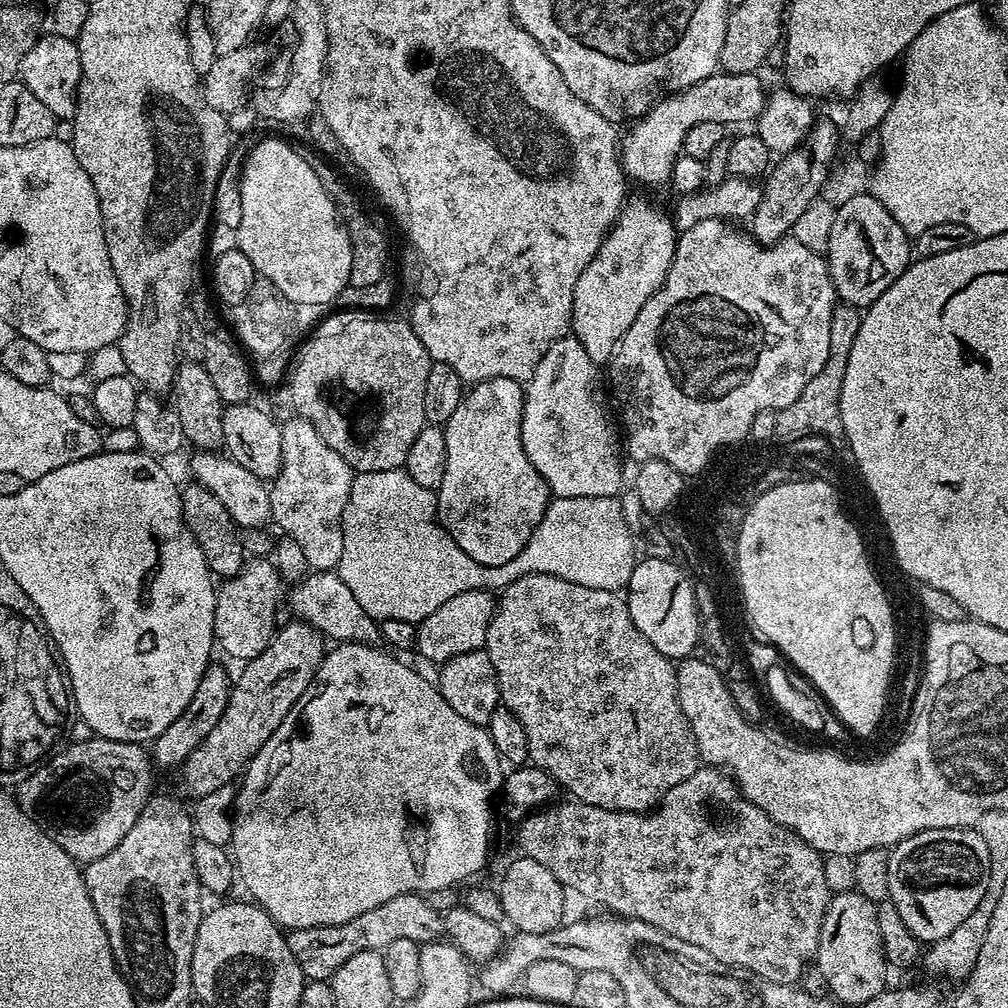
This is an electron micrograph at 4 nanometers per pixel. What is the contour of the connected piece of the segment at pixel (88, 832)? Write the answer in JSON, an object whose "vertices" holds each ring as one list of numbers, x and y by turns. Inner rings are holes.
{"vertices":[[96,736,90,742,72,742,69,745,69,748,61,747,55,754,49,755,39,768,15,785,14,795,22,811,47,836,54,838,72,860,86,865,102,858,102,854,110,854,110,850,114,850,114,846,126,838,130,826,138,822,138,814,142,814,146,802,154,794,154,764,141,745,108,740,104,736]]}

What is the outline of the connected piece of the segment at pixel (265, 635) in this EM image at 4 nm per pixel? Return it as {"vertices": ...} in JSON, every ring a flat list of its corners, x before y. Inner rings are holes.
{"vertices":[[252,558,245,563,244,569,237,576,227,577,216,589,214,606,215,643,228,656,239,662,258,658,262,650,272,641,278,631,276,607,280,604,280,595,285,585,271,559]]}

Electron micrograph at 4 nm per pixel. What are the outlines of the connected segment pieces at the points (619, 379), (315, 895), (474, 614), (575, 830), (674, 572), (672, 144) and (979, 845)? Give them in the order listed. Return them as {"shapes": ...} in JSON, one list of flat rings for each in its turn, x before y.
{"shapes":[[[703,220,694,222,694,226,683,229,677,235,676,249,670,270,662,282,662,286,638,310,638,318,634,318,634,326,626,330,624,337,618,342,612,359,606,368,606,380,612,383,612,392,616,395,616,404,620,407,618,420,622,425,622,436,626,441,626,452,636,459,635,463,641,465,648,460,661,460,670,462,674,470,681,473,693,472,700,468,708,458,709,452,724,441,735,440,740,433,748,428,752,416,760,408,769,409,772,405,778,409,790,406,794,402,800,388,826,366,826,358,830,354,830,318,832,310,838,301,832,279,828,273,827,259,821,253,809,250,802,246,792,235,787,235,770,246,762,245,747,231,739,232,739,227,733,226,727,220]],[[340,642,335,645,336,648,327,653,320,669,316,672,316,676,312,680,312,685,304,691,302,698,298,698,298,702,294,702,294,706,290,710,290,714,286,714,286,718,282,718,282,726,278,726,278,730,274,730,274,734,270,734,270,738,258,750,258,754,249,762,247,768,242,773,242,781,244,785,239,785,236,799,234,801,234,811,232,814,232,843,230,845,230,855,236,865,239,883,244,883,244,888,249,892,251,899,259,904,261,908,266,910,266,914,270,914,270,918,275,924,279,924,281,929,291,930,294,928,317,928,318,926,338,926,342,922,350,922,350,918,358,918,358,914,366,914,366,910,374,910,374,906,382,906,382,902,390,902,390,898,398,898,405,896,408,892,417,894,429,894,428,892,440,892,443,888,448,888,451,884,460,884,467,876,472,876,475,872,480,872,484,868,484,863,488,860,488,847,492,844,492,795,501,791,501,785,504,783,505,773,502,769,502,761,498,750,494,750,494,742,490,738,487,727,475,724,474,722,466,722,466,718,462,718,462,714,458,714,450,707,450,702,446,702,446,698,442,698,439,687,435,683,432,684,420,672,415,672,408,664,403,664,399,655,393,654,391,651,385,650,380,646,371,644,353,644,351,642]],[[475,588,462,594,454,594,450,602,442,602,430,618,426,618,416,629,417,653,421,652,428,660,433,660,436,666,445,664,450,658,467,652,478,652,483,649,488,633,488,623,496,611,496,600,488,590]],[[711,766,697,768,686,782,678,782,670,794,661,798,657,808,643,814,639,812,615,812,598,806,567,802,555,806,543,807,524,817,518,824,520,829,520,852,525,856,534,858,534,862,542,862,554,878,563,884,565,889,577,892,596,904,601,904,601,909,618,916,629,916,631,920,650,922,650,926,658,926,666,934,674,934,676,940,686,942,690,946,698,946,704,951,705,956,712,956,722,965,731,966,736,970,752,972,756,976,766,978,770,982,779,984,796,984,799,976,803,974,804,967,816,955,816,947,822,934,822,922,828,909,830,893,826,886,824,873,824,856,811,848,798,834,794,834,786,826,774,822,754,802,750,802,740,793,740,787,727,772]],[[656,554,649,556,652,556,649,560,637,559,630,574,626,589,630,618,634,618,634,626,646,634,650,646,654,646,658,654,667,660,679,662,691,657,700,643,700,618,693,581,690,576,688,580,687,574,678,565,659,560]],[[721,71,706,78,684,92,665,96,631,125,628,137,618,144,618,159,624,167,625,177,640,184,665,184,672,178,674,162,684,151,684,139,690,126,698,122,718,122,725,126,748,124,759,120,766,99,766,87,756,72,730,74]],[[939,828,919,832,895,845,890,852,888,899,898,914,902,914,902,922,906,922,910,934,914,934,914,938,925,945,946,938,946,934,966,922,966,918,974,914,974,906,982,902,982,894,986,894,989,882,990,850,986,850,986,842,982,842,979,831,972,828]]]}

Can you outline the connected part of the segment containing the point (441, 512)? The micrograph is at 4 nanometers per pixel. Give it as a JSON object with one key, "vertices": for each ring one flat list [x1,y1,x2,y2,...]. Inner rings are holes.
{"vertices":[[494,378,471,385,464,401,443,425,446,438,446,475,436,492,436,515,440,524,482,566,502,566,530,542,530,534,542,522,550,503,548,483,534,470,522,446,522,414,525,385,514,378]]}

